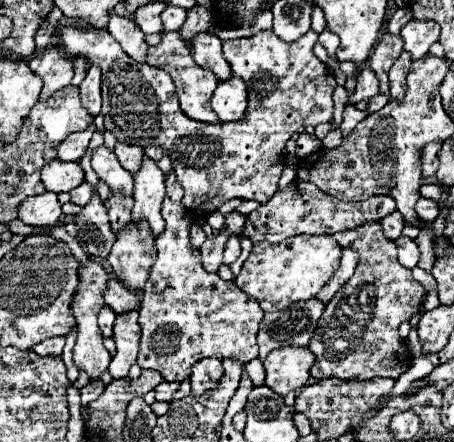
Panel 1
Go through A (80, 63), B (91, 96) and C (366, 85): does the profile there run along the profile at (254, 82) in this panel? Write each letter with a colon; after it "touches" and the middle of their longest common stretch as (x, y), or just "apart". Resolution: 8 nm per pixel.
A: touches (83, 57)
B: touches (100, 83)
C: apart

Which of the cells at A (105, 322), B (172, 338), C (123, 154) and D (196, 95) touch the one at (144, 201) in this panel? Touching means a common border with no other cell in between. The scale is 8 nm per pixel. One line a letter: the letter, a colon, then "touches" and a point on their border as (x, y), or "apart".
A: apart
B: touches (160, 208)
C: touches (140, 165)
D: apart

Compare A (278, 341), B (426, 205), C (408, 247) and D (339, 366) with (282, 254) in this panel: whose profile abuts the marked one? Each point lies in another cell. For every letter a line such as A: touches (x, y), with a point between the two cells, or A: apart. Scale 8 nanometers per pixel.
A: touches (290, 305)
B: apart
C: apart
D: touches (336, 241)

